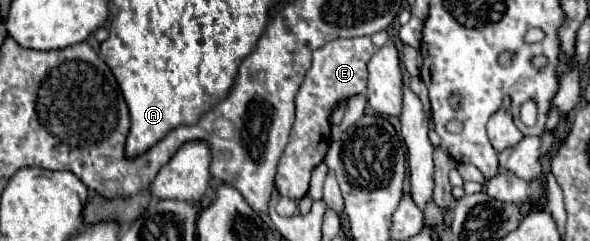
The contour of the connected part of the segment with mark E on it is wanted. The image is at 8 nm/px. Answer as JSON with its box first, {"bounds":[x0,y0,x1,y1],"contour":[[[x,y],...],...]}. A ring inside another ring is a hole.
{"bounds":[275,37,375,201],"contour":[[[369,37],[335,39],[313,53],[313,65],[307,71],[305,81],[295,97],[295,105],[299,105],[299,113],[291,127],[289,143],[277,165],[275,187],[279,189],[281,195],[299,201],[307,193],[311,171],[323,161],[323,157],[329,149],[329,143],[331,143],[331,131],[329,131],[331,109],[339,101],[351,97],[351,95],[357,95],[365,89],[367,63],[373,53],[375,53],[375,47]]]}

